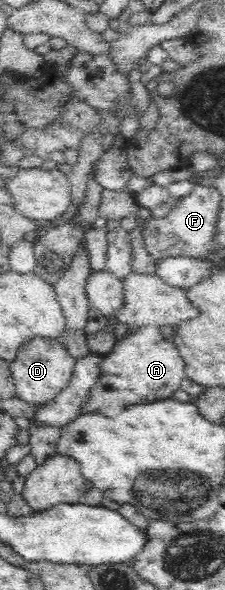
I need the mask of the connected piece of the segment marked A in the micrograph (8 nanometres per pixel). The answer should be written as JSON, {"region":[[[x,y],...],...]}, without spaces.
{"region":[[[159,326],[133,328],[103,356],[97,386],[91,388],[89,400],[81,406],[81,415],[95,413],[107,418],[117,417],[129,406],[172,399],[185,376],[185,361],[173,338],[163,337]]]}

